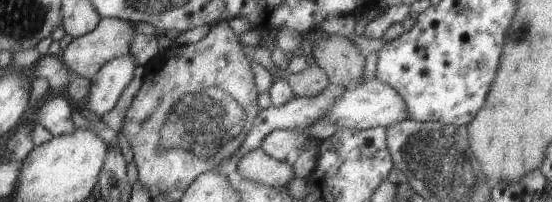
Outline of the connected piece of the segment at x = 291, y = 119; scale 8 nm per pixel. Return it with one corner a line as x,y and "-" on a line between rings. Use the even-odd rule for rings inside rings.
328,84
320,94
314,94
312,98
306,97
292,97
286,104
282,104
282,106
270,106
266,109
260,109
258,111
257,117
254,118
252,122
252,126
250,130
247,132
240,148
238,148
238,152
236,154
232,154
230,158
226,158
224,162
220,162
214,171
218,174
222,174
222,176
228,176
228,174
232,174
232,172
236,172
236,162
238,162
238,158
242,156
242,154
246,154
248,150
254,150
254,148
258,148
262,139
274,129
290,129
290,130
304,130
304,128
308,128
312,123
318,120
320,117
323,117
326,114
326,110
330,110
330,106
334,104
334,100
344,92
345,89
342,86
334,86
334,84

